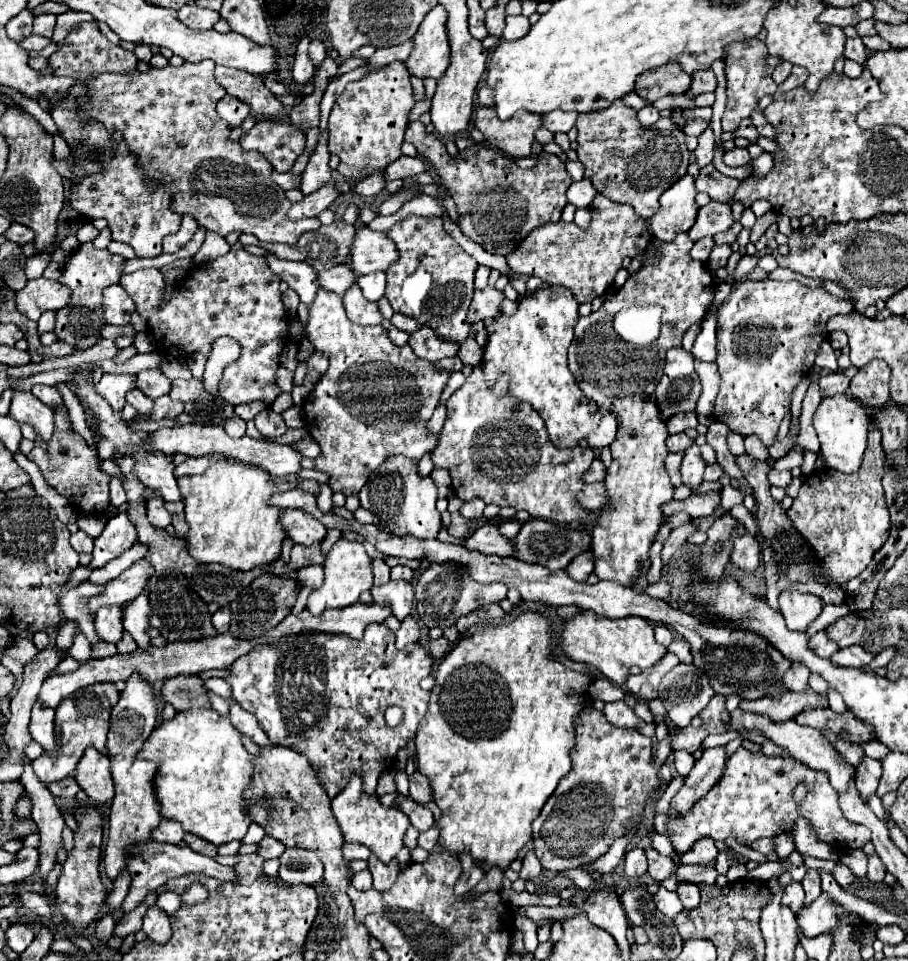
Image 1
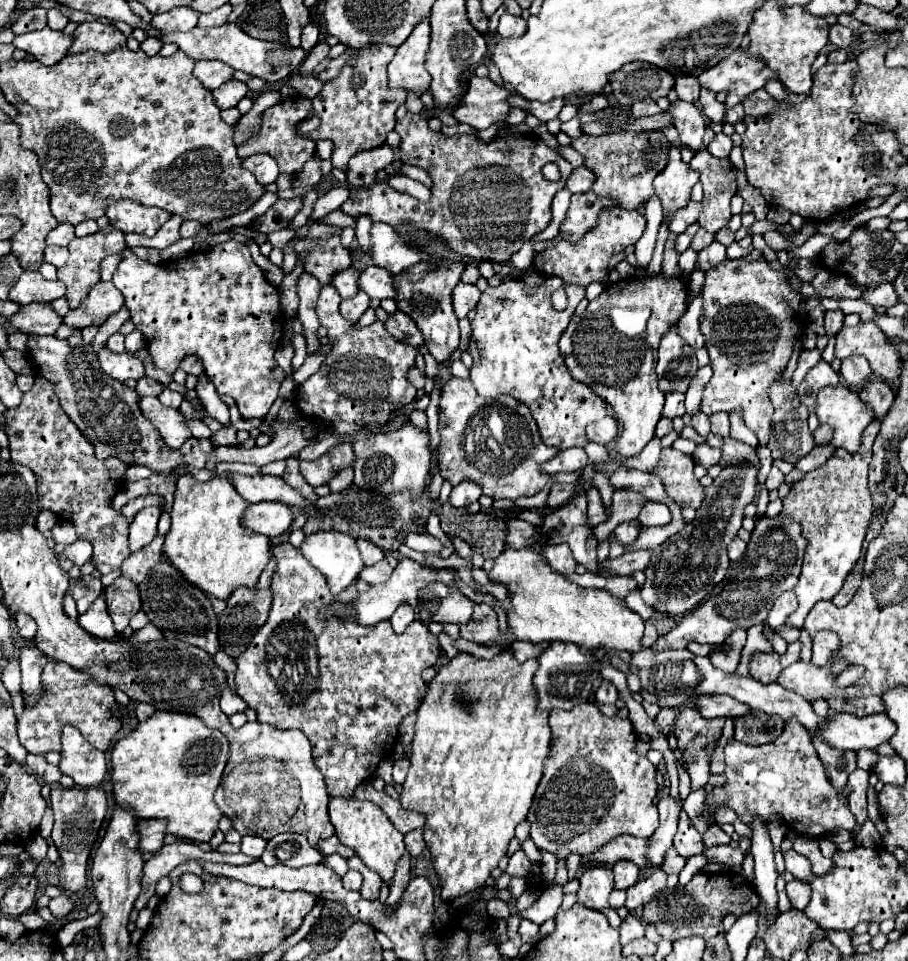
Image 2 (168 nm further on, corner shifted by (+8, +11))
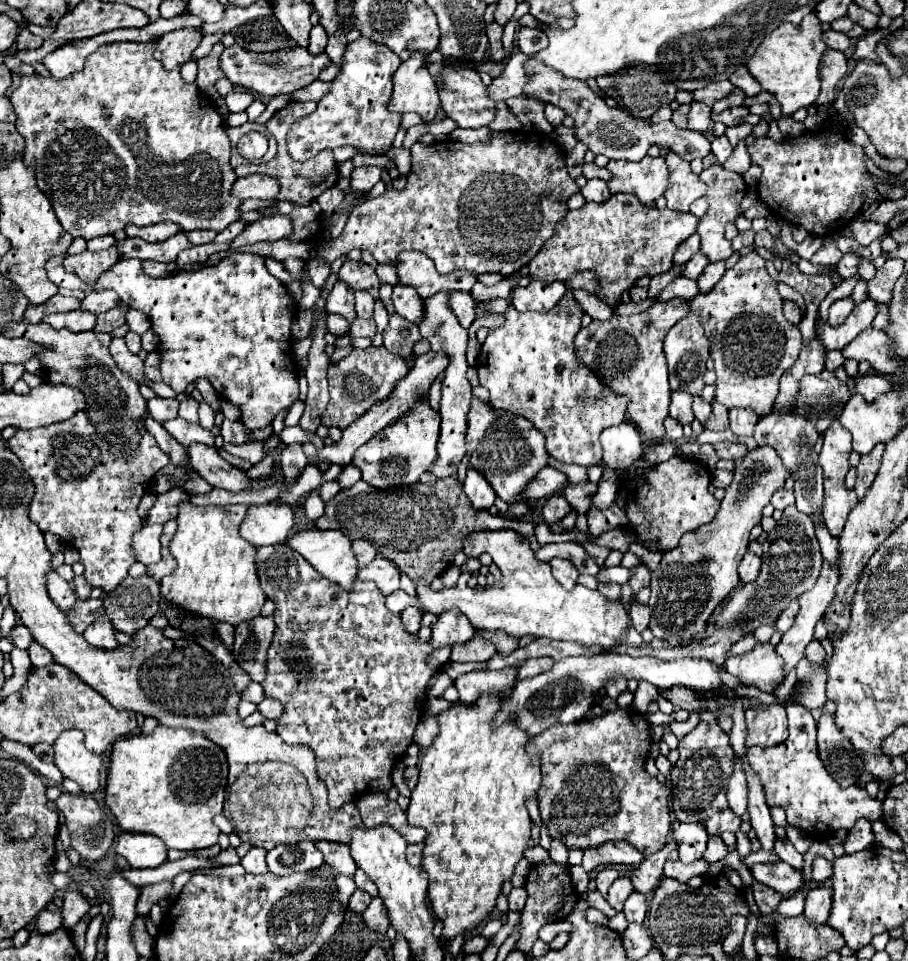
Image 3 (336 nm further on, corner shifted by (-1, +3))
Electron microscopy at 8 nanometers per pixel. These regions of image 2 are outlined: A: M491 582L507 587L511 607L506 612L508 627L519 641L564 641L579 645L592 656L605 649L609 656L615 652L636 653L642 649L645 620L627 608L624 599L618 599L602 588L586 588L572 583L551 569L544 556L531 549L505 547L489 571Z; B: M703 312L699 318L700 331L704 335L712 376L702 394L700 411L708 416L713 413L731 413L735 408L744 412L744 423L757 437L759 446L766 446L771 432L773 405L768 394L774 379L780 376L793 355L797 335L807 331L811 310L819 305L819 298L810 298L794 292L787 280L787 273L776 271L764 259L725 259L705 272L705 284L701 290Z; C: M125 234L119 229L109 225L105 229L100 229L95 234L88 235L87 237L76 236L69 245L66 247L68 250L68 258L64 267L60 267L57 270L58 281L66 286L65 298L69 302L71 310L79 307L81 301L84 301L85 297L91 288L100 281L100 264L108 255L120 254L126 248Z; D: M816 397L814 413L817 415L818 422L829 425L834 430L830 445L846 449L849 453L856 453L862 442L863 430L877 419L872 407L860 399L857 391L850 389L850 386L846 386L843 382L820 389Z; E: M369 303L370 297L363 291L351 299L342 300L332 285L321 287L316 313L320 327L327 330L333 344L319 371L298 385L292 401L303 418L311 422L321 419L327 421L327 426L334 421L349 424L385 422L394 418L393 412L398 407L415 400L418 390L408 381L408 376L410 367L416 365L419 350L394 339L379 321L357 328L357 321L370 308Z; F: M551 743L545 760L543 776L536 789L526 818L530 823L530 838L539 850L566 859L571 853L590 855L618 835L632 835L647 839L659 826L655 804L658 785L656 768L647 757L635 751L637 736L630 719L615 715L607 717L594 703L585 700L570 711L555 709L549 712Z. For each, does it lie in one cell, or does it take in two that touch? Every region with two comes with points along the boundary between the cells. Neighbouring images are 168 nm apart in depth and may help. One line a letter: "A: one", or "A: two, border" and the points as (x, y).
A: one
B: one
C: one
D: one
E: two, border (342, 300), (339, 303), (340, 314), (355, 324)
F: one

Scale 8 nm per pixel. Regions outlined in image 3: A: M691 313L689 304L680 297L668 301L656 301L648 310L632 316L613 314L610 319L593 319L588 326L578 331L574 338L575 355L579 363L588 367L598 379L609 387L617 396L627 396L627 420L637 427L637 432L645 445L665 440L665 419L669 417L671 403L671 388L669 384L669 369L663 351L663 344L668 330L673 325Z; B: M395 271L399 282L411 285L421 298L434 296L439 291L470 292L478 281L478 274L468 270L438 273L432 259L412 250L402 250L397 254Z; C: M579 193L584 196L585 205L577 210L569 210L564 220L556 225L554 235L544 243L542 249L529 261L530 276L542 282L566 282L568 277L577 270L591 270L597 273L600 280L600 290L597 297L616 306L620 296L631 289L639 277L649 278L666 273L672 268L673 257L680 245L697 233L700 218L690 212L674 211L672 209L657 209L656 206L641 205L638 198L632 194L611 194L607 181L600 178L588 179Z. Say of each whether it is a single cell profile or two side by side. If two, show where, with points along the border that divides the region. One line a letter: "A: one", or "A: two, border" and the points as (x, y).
A: one
B: one
C: two, border (611, 194), (603, 201), (586, 202)

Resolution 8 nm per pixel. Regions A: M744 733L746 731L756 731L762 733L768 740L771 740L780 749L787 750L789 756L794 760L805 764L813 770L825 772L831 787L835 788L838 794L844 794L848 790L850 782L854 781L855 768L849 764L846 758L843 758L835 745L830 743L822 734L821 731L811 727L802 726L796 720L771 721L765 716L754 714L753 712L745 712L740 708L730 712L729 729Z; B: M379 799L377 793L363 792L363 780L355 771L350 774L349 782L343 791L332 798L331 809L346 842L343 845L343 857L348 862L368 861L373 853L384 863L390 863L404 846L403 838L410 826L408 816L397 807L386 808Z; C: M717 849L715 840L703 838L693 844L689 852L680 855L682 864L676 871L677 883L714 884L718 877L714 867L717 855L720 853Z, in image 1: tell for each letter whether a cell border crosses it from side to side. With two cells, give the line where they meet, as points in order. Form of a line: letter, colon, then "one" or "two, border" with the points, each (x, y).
A: one
B: two, border (346, 843), (362, 843), (372, 852)
C: two, border (682, 864), (698, 864), (713, 866)

